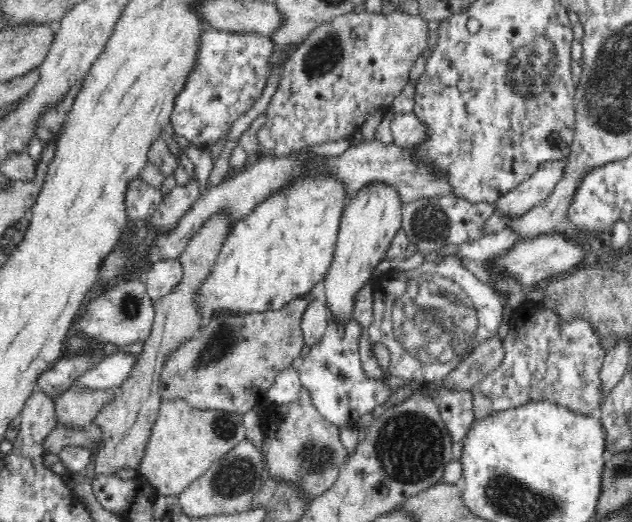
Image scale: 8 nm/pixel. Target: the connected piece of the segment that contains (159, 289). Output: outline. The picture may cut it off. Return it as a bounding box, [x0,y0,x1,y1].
[147,259,183,300]

